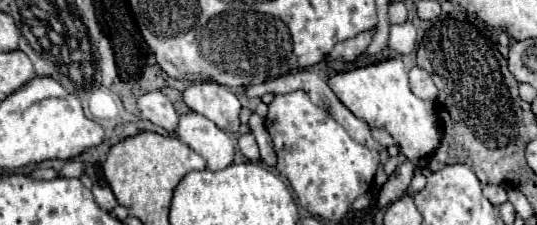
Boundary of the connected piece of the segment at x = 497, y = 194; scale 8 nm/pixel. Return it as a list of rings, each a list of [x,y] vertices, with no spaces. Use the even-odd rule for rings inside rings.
[[[485,185],[483,187],[483,195],[493,203],[493,205],[501,205],[507,201],[507,193],[503,187],[497,187],[497,185]]]

